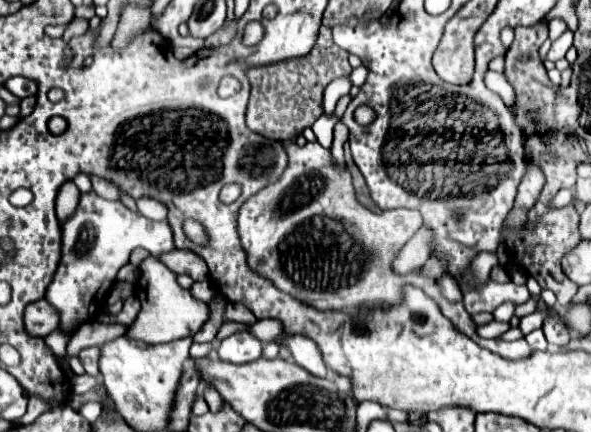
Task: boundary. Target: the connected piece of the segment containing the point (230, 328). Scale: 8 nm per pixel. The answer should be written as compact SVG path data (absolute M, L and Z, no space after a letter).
M225 322L225 324L219 328L219 332L217 332L217 336L215 336L215 342L221 342L223 338L227 338L227 336L231 336L231 334L235 334L235 332L251 332L251 330L247 328L247 324Z

